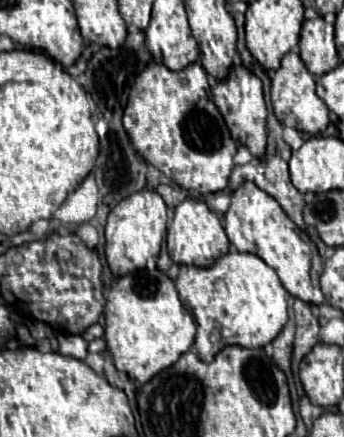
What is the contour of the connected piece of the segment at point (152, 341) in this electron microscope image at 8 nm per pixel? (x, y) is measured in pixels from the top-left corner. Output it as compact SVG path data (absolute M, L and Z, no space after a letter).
M136 270L118 280L104 308L104 338L118 370L146 384L158 372L170 368L194 344L196 322L178 298L174 282L160 270Z

